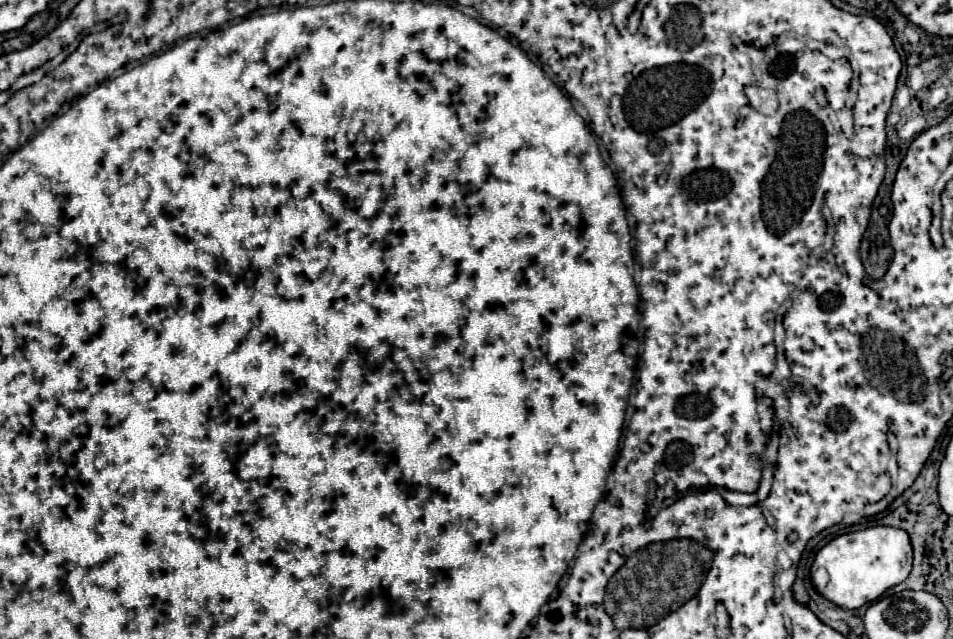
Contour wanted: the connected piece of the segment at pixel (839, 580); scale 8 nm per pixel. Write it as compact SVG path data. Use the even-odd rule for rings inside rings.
M873 526L833 538L819 550L813 566L825 566L829 572L829 584L821 592L825 598L839 608L861 608L867 602L875 602L889 588L909 576L913 566L913 546L905 530L893 526Z

